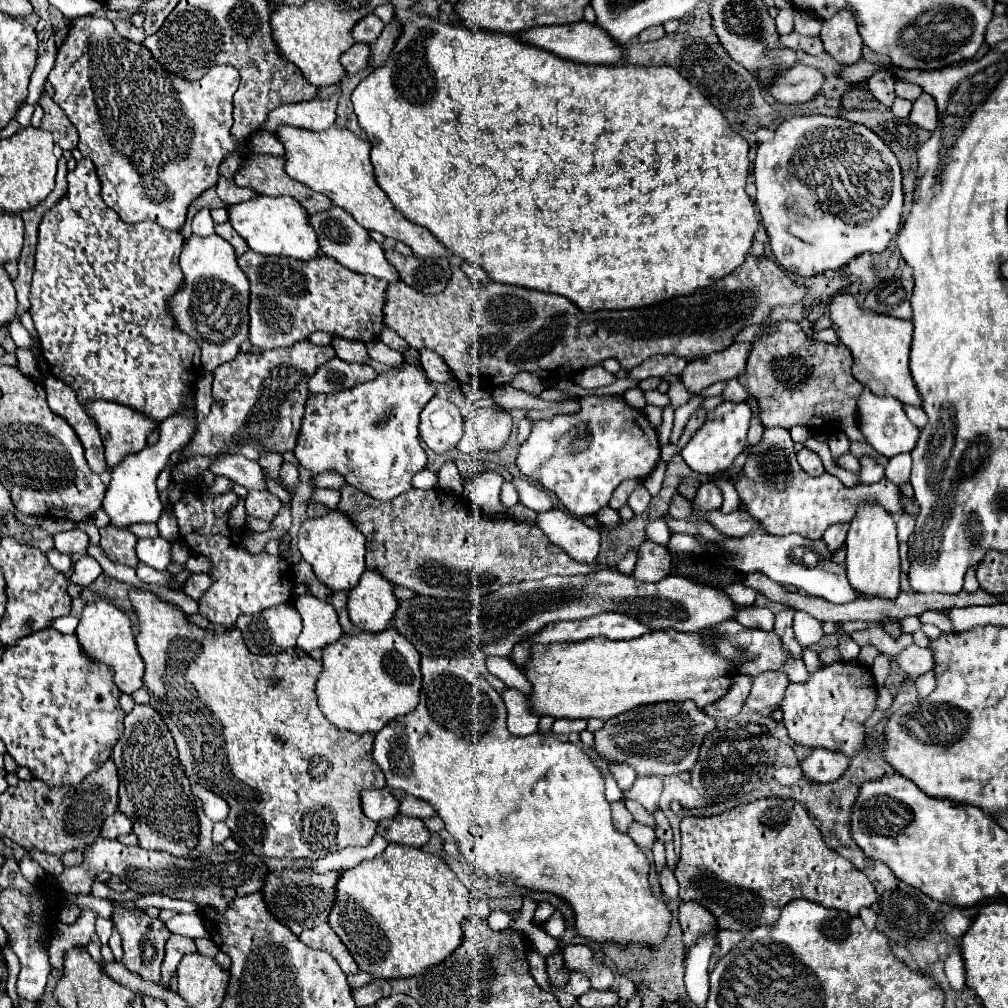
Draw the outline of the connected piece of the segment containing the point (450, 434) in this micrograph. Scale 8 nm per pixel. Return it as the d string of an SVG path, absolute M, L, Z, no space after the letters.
M433 396L421 412L419 434L437 454L455 448L463 434L463 416L459 414L459 408L449 400Z

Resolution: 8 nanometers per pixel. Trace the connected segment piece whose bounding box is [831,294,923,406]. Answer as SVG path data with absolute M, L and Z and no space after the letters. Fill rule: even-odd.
M837 294L833 298L831 320L835 322L833 328L837 330L839 340L853 354L853 376L863 386L867 386L877 396L893 396L893 398L901 400L903 404L911 404L911 406L921 406L923 404L923 400L919 396L919 390L915 388L915 382L911 380L911 370L909 370L909 350L911 350L911 340L913 340L913 324L909 320L899 320L899 318L881 316L881 314L863 310L851 294Z

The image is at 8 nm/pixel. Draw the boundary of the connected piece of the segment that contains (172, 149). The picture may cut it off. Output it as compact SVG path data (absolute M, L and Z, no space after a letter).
M81 16L73 20L67 40L61 44L49 74L53 100L63 108L79 132L79 152L93 160L101 180L101 196L121 220L153 220L179 232L185 224L187 206L217 184L217 168L237 144L231 138L231 98L239 86L239 72L231 66L213 66L199 82L185 82L159 66L151 52L121 38L111 20Z

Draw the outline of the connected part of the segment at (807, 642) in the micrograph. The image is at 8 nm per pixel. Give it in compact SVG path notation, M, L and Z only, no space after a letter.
M801 610L795 612L793 630L795 630L795 638L797 638L801 648L809 648L809 646L817 644L823 638L821 622L815 620L813 616L809 616L807 612L801 612Z

